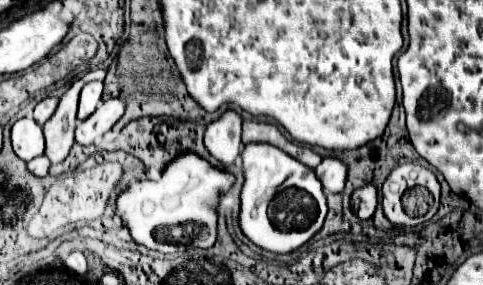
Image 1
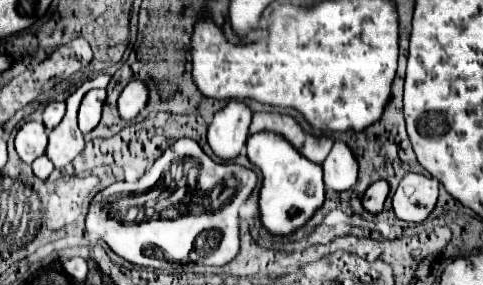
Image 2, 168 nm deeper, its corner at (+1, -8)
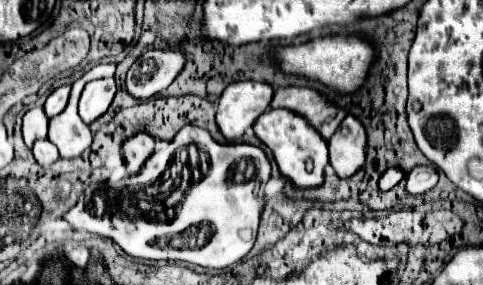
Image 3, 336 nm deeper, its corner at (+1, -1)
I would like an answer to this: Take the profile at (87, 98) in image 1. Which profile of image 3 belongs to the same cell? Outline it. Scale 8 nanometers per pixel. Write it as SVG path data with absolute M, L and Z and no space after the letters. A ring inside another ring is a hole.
M97 79L85 85L81 99L79 99L79 115L85 123L93 123L97 117L101 117L115 95L115 79Z

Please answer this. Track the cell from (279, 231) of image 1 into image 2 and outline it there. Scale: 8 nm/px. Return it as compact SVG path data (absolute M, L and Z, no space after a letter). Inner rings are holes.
M271 130L251 134L247 140L247 156L263 174L263 188L259 192L259 210L261 222L271 234L275 236L291 234L295 228L303 226L315 214L317 208L323 206L325 190L321 166L301 156L289 140L281 138L281 134Z

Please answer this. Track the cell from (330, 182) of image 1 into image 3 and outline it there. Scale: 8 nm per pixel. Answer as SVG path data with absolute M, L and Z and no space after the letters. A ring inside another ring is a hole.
M347 115L335 135L329 139L329 161L335 169L335 175L347 179L355 175L365 163L365 129L363 125Z

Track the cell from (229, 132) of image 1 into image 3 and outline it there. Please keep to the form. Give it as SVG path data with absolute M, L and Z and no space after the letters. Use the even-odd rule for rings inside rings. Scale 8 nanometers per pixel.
M237 81L229 85L217 105L217 127L227 141L243 137L245 129L251 127L257 117L269 107L273 89L267 83Z

